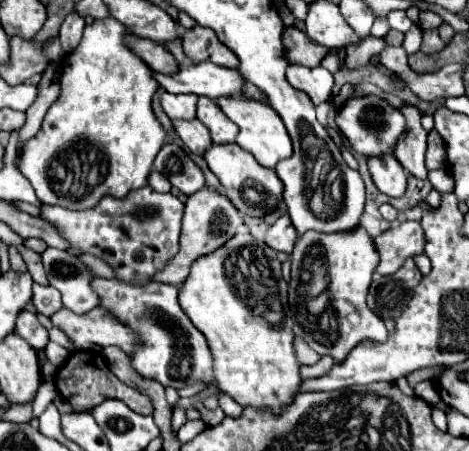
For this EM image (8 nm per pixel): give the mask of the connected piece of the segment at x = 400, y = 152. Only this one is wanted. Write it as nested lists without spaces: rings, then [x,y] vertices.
[[[402,105],[398,107],[400,113],[406,117],[406,131],[400,135],[394,147],[394,157],[400,161],[400,165],[416,175],[418,179],[428,177],[428,169],[424,165],[424,153],[426,153],[426,137],[428,131],[420,123],[420,111],[414,105]]]

